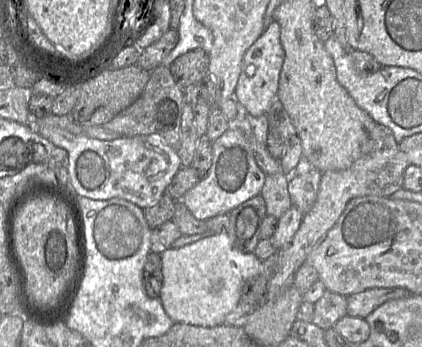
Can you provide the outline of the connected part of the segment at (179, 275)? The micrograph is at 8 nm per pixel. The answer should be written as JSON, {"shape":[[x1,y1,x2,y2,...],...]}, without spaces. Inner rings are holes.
{"shape":[[221,232,161,253,163,283,159,299,174,322,202,327,223,324,226,315,240,300,243,282,230,260,231,249,227,232]]}

